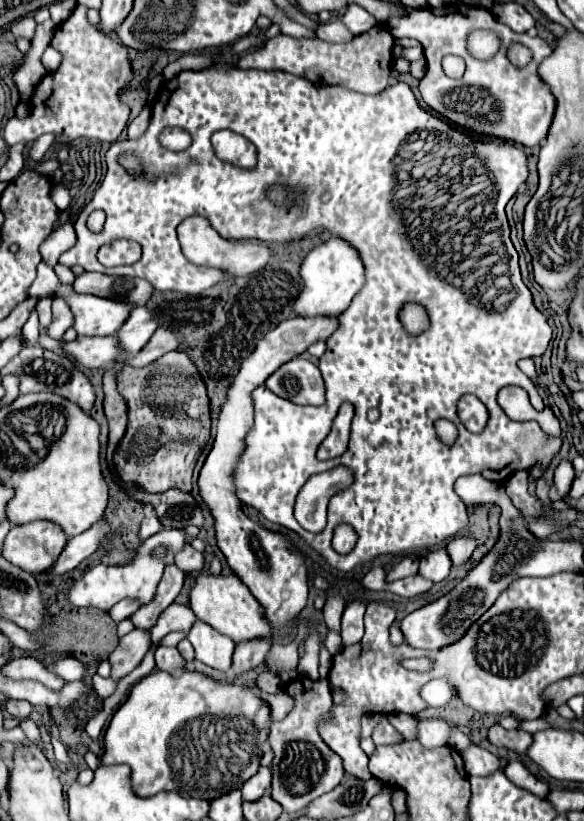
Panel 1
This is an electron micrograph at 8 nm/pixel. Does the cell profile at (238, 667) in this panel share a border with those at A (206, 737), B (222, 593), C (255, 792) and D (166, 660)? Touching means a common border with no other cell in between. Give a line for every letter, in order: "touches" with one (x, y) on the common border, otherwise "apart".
A: touches (249, 672)
B: touches (252, 638)
C: apart
D: apart

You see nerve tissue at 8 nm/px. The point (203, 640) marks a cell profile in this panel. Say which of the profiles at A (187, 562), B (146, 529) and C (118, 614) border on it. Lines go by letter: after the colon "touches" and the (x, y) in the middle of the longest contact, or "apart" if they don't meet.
A: apart
B: apart
C: apart

